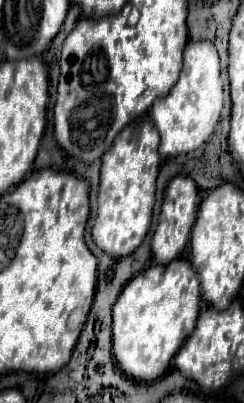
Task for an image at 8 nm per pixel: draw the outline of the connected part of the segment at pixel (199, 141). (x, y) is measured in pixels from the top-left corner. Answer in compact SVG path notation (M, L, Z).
M189 41L183 51L183 69L181 69L179 81L173 85L173 89L165 97L159 97L149 109L149 115L161 135L161 147L159 147L161 155L171 157L171 155L191 153L199 149L203 143L211 139L215 125L221 117L221 111L223 111L223 83L219 77L219 53L211 41Z

